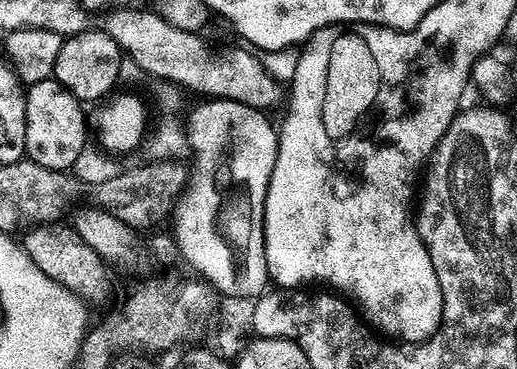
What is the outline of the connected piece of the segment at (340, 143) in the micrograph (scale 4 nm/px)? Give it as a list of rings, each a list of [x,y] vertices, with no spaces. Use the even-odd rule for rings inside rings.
[[[425,16],[422,22],[418,22],[418,26],[414,26],[409,32],[399,32],[393,28],[389,28],[387,32],[380,32],[382,26],[377,24],[331,24],[325,28],[319,28],[310,39],[303,45],[300,57],[298,58],[298,66],[294,70],[294,78],[290,82],[292,93],[287,93],[286,104],[288,100],[288,113],[284,116],[284,121],[278,124],[278,135],[276,137],[276,161],[274,162],[274,170],[268,179],[268,189],[266,190],[265,208],[264,208],[264,238],[265,238],[265,258],[268,267],[267,279],[273,285],[279,286],[281,289],[299,289],[301,286],[312,286],[317,280],[320,284],[329,284],[329,289],[335,290],[341,297],[347,298],[358,309],[359,315],[377,333],[383,334],[385,337],[391,338],[393,341],[400,340],[404,344],[420,344],[424,340],[428,340],[440,329],[440,319],[442,318],[442,286],[438,286],[438,274],[434,274],[434,266],[430,262],[430,254],[426,250],[426,246],[422,242],[422,238],[416,229],[414,219],[414,192],[412,196],[412,187],[417,187],[418,181],[422,176],[422,169],[427,165],[432,151],[436,149],[436,143],[440,141],[442,134],[447,128],[440,128],[440,132],[436,132],[436,136],[432,136],[432,84],[428,84],[428,80],[432,80],[432,76],[436,76],[436,72],[432,72],[432,60],[424,60],[424,52],[428,52],[428,32],[424,32],[424,24],[428,24]],[[388,228],[404,228],[404,236],[387,236]]]

